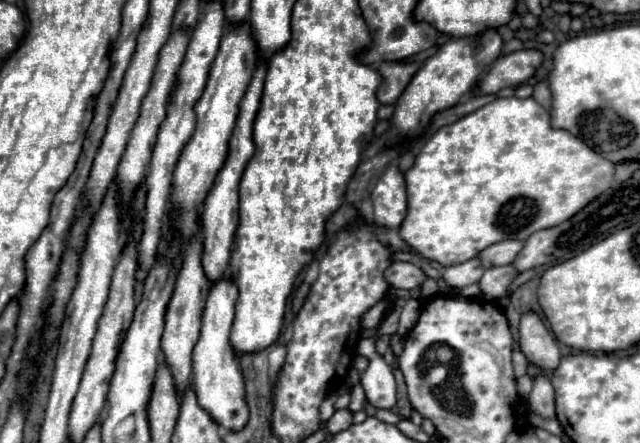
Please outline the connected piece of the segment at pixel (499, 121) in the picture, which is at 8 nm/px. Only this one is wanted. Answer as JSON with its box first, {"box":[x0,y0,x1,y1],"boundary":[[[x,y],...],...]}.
{"box":[398,98,614,266],"boundary":[[[496,98],[490,104],[478,108],[476,112],[456,120],[454,124],[446,124],[442,126],[436,134],[432,134],[420,154],[416,156],[414,166],[404,174],[406,176],[406,188],[408,188],[408,212],[404,222],[398,228],[400,238],[410,244],[418,254],[422,254],[426,260],[434,260],[442,266],[452,266],[452,264],[460,264],[466,262],[470,258],[476,258],[484,248],[502,242],[502,240],[526,240],[532,232],[548,228],[548,226],[558,226],[560,222],[564,222],[564,218],[572,218],[572,214],[576,214],[576,210],[582,210],[588,202],[592,202],[592,198],[596,198],[596,194],[602,194],[604,190],[608,190],[608,186],[614,180],[614,164],[608,162],[604,156],[596,154],[592,148],[588,148],[584,142],[580,142],[580,138],[568,134],[566,130],[552,130],[550,122],[548,122],[548,112],[534,100],[534,98]]]}

